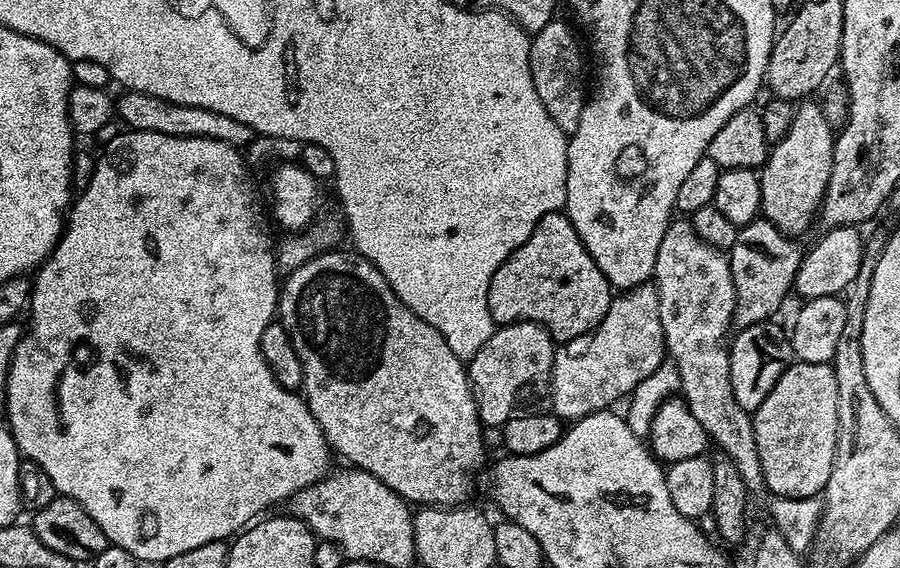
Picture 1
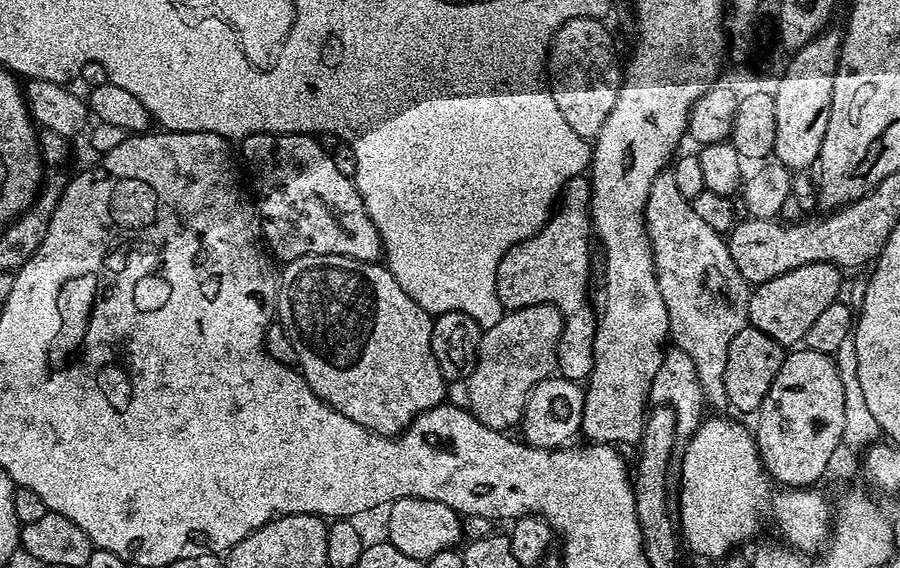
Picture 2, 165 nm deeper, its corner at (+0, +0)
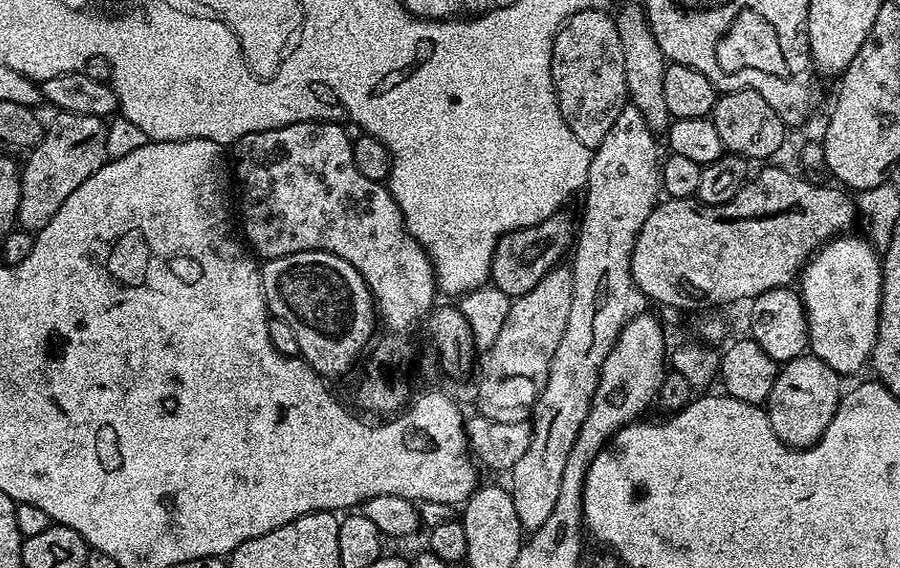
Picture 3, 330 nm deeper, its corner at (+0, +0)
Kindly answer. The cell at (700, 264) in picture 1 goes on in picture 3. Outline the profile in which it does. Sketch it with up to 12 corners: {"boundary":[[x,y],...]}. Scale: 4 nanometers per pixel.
{"boundary":[[643,3],[614,19],[631,103],[653,132],[670,123],[662,46]]}

